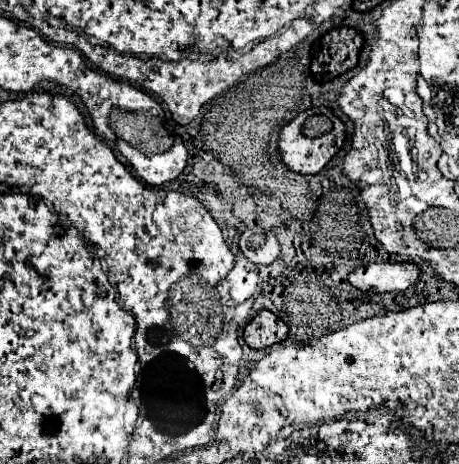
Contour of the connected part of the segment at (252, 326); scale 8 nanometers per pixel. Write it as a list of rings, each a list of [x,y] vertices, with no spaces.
[[[260,311],[244,329],[244,341],[252,349],[264,349],[288,337],[288,325],[272,311]]]

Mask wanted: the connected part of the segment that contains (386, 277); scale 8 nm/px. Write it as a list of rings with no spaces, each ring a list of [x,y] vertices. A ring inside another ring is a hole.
[[[368,263],[350,273],[348,281],[362,291],[404,291],[420,279],[420,267],[416,263]]]

